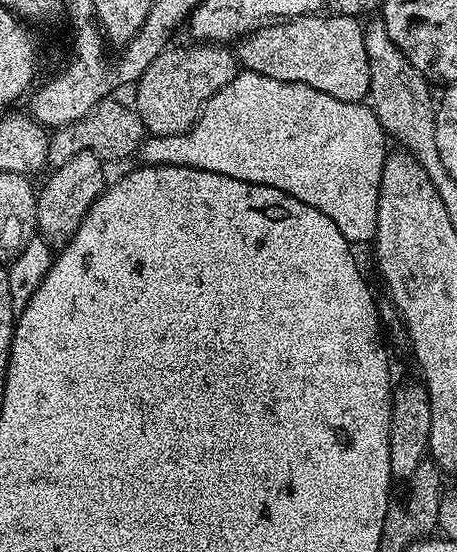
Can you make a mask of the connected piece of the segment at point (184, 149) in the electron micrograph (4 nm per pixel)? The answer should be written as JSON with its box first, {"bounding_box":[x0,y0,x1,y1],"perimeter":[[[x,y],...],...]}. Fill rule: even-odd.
{"bounding_box":[137,73,389,246],"perimeter":[[[261,73],[238,74],[208,98],[190,132],[162,138],[148,135],[139,146],[137,160],[140,165],[168,164],[209,170],[250,184],[273,186],[289,195],[299,188],[292,196],[297,202],[305,202],[313,210],[319,210],[319,204],[323,204],[321,214],[331,219],[352,245],[359,246],[375,239],[377,218],[371,213],[375,211],[376,196],[381,190],[381,170],[389,155],[387,144],[387,133],[366,103],[341,101],[301,82],[278,81]]]}

